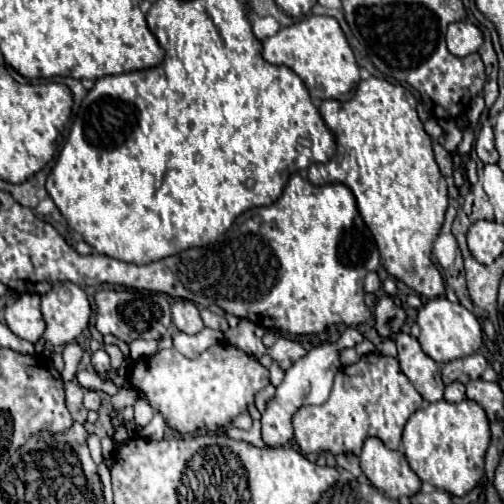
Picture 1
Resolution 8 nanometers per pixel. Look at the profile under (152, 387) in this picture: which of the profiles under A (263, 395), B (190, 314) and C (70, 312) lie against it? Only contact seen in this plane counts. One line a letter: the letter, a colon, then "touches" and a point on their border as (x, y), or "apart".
A: touches (258, 391)
B: apart
C: apart

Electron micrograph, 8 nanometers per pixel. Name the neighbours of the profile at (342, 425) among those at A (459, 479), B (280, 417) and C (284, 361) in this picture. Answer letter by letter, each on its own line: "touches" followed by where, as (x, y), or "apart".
A: touches (406, 422)
B: touches (313, 404)
C: apart

